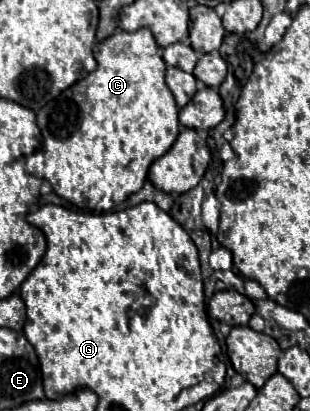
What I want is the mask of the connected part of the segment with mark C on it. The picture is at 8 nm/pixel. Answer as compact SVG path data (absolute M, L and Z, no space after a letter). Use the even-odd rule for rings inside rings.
M143 27L133 33L119 29L109 39L97 43L93 55L97 59L97 69L37 111L37 125L43 140L35 153L25 157L25 173L41 179L42 184L51 183L59 197L77 207L109 211L137 193L147 179L151 163L169 151L179 135L179 109L173 93L165 85L165 61L149 29Z

